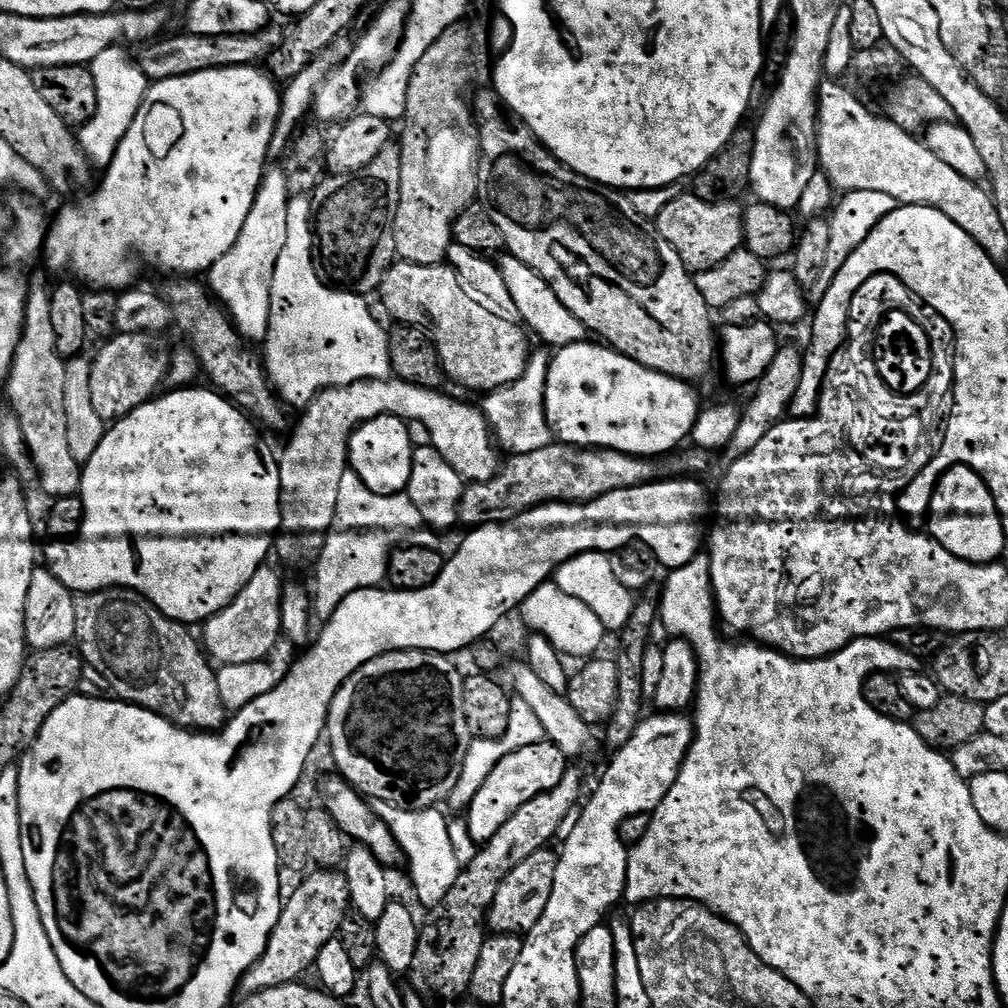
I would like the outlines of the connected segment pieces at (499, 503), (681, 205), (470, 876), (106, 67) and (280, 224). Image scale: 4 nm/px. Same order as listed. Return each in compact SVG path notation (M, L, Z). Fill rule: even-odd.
M554 442L542 450L534 450L530 454L516 454L503 461L496 476L489 480L477 480L469 483L459 505L459 523L467 526L507 522L513 516L521 516L540 504L553 502L583 502L597 500L602 494L610 494L614 490L633 488L639 484L650 484L657 479L657 461L642 456L632 456L626 452L616 452L613 448L577 447L574 444Z
M685 194L674 198L674 202L669 202L655 218L657 233L662 237L665 244L671 246L672 251L680 255L680 262L683 267L691 270L693 273L704 272L712 268L718 262L730 258L742 247L744 243L744 208L736 200L727 200L726 202L706 202L698 198L695 194Z
M576 766L569 767L554 790L538 794L538 798L530 798L526 806L518 806L518 810L506 818L502 830L498 830L498 834L494 834L494 838L490 838L477 851L480 853L469 864L467 861L461 867L458 882L450 886L450 894L435 904L420 924L418 950L414 954L410 973L412 984L417 988L413 989L417 993L432 991L444 1000L456 1000L468 992L470 978L474 978L478 957L482 955L488 911L494 902L494 894L498 894L498 886L508 877L510 870L518 866L518 862L526 862L530 854L553 843L551 840L555 838L560 823L573 815L572 804L581 803L580 787L583 784L584 780Z
M124 46L102 50L102 54L98 54L98 58L94 58L90 65L94 82L98 86L98 110L94 110L94 118L90 118L90 122L79 125L78 139L81 150L100 170L110 166L122 138L126 138L126 130L130 130L130 122L134 122L150 87L148 76L142 74L139 63L133 57L132 60L128 57L127 50L129 51Z
M269 167L265 171L254 206L250 206L242 234L238 234L238 242L234 242L206 273L206 284L213 297L224 305L236 329L249 342L263 342L268 336L270 286L274 286L274 266L278 266L278 254L282 254L282 245L286 242L288 184L290 188L290 176L282 169Z

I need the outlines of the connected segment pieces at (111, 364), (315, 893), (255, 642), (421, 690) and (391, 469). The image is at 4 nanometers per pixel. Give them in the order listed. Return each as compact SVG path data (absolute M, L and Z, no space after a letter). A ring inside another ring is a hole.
M121 332L101 343L104 345L101 346L100 353L91 357L90 370L90 395L98 418L106 422L120 420L126 414L138 410L138 406L153 399L161 391L173 353L164 339L163 335L155 332Z
M312 871L303 877L305 880L293 890L292 897L283 901L278 926L274 926L262 958L258 958L258 962L254 962L240 980L239 991L244 992L245 997L274 986L297 983L303 977L300 975L319 961L326 942L337 939L338 933L345 927L344 919L348 912L350 916L352 899L343 871Z
M265 566L259 568L246 582L246 586L218 614L205 620L202 625L202 647L217 665L249 664L259 660L268 660L275 650L276 643L282 640L282 594L284 593L285 577L280 577L279 567Z
M411 648L401 652L387 652L362 666L350 679L344 683L334 694L334 702L328 711L328 727L326 729L326 740L332 743L332 760L336 763L335 771L343 776L361 796L369 801L390 802L397 804L400 808L410 810L422 810L423 808L435 808L443 805L448 795L458 783L459 775L462 774L463 762L466 761L467 750L474 739L472 731L466 722L466 710L462 706L462 690L464 689L465 677L460 676L456 664L451 655L442 652L427 652Z
M378 416L361 424L350 438L348 462L351 471L356 472L374 494L399 496L410 482L413 451L408 424L397 416Z

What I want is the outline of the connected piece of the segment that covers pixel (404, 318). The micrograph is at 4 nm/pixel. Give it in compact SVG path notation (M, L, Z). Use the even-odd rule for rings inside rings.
M397 262L380 283L379 296L393 321L413 324L431 336L449 381L457 380L472 392L487 394L496 388L505 388L526 370L530 347L525 329L515 320L490 314L490 310L478 306L478 302L462 290L458 274L447 263L422 266Z

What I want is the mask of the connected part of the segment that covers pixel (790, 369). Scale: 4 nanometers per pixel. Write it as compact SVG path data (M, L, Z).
M792 344L786 345L785 348L784 345L777 347L774 362L770 362L768 369L754 385L756 393L753 394L752 401L743 405L738 428L726 447L729 461L742 458L750 450L754 450L754 446L758 446L758 442L762 442L762 438L766 438L766 434L770 434L770 430L774 430L774 426L789 415L794 390L798 390L798 382L802 378L803 365L804 354L799 347L796 349Z

